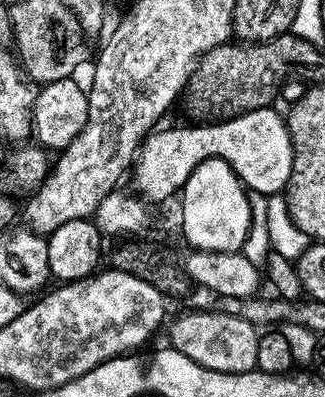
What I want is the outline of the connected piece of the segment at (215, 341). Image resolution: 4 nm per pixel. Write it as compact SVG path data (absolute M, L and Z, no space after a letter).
M218 309L183 314L171 326L170 349L189 356L198 366L226 374L244 374L257 367L257 340L260 331L237 314L225 314Z

